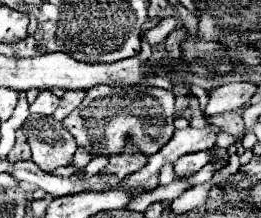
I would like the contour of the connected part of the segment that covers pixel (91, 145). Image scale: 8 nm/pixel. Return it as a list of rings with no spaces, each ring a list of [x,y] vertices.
[[[92,106],[74,108],[68,114],[68,118],[64,118],[64,126],[76,138],[76,144],[80,148],[86,148],[92,156],[108,156],[108,158],[120,154],[128,146],[128,140],[132,140],[132,144],[144,156],[152,156],[168,142],[168,138],[172,138],[172,132],[174,132],[172,124],[160,124],[154,120],[150,122],[148,118],[140,118],[140,116],[112,114],[112,110],[108,110],[108,108],[92,108]]]

